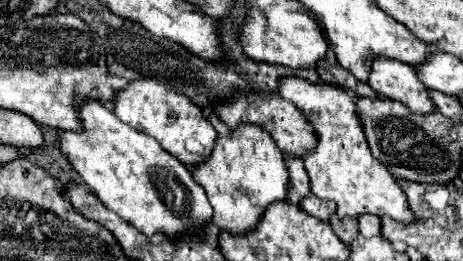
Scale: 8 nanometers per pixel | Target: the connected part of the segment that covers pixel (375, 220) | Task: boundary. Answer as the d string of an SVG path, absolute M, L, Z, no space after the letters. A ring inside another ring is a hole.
M360 215L358 217L358 225L360 225L360 235L364 237L380 237L382 231L382 223L380 223L380 217L376 215Z

